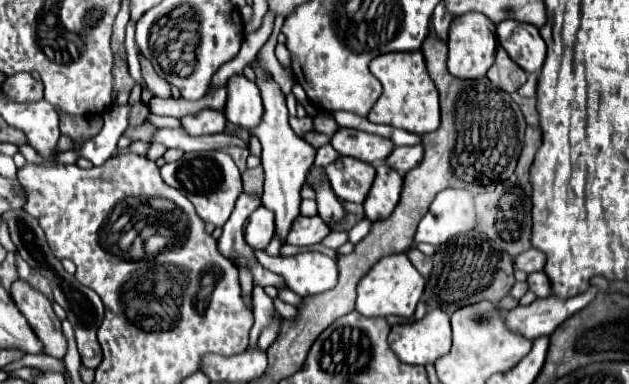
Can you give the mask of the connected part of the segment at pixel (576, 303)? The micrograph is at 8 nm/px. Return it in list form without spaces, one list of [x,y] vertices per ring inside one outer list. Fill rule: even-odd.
[[[591,287],[589,291],[575,295],[567,301],[547,297],[547,299],[537,299],[527,307],[517,305],[515,309],[505,313],[505,325],[513,329],[513,333],[519,333],[521,337],[527,339],[537,339],[543,335],[551,335],[567,317],[583,309],[595,299],[597,289]]]

